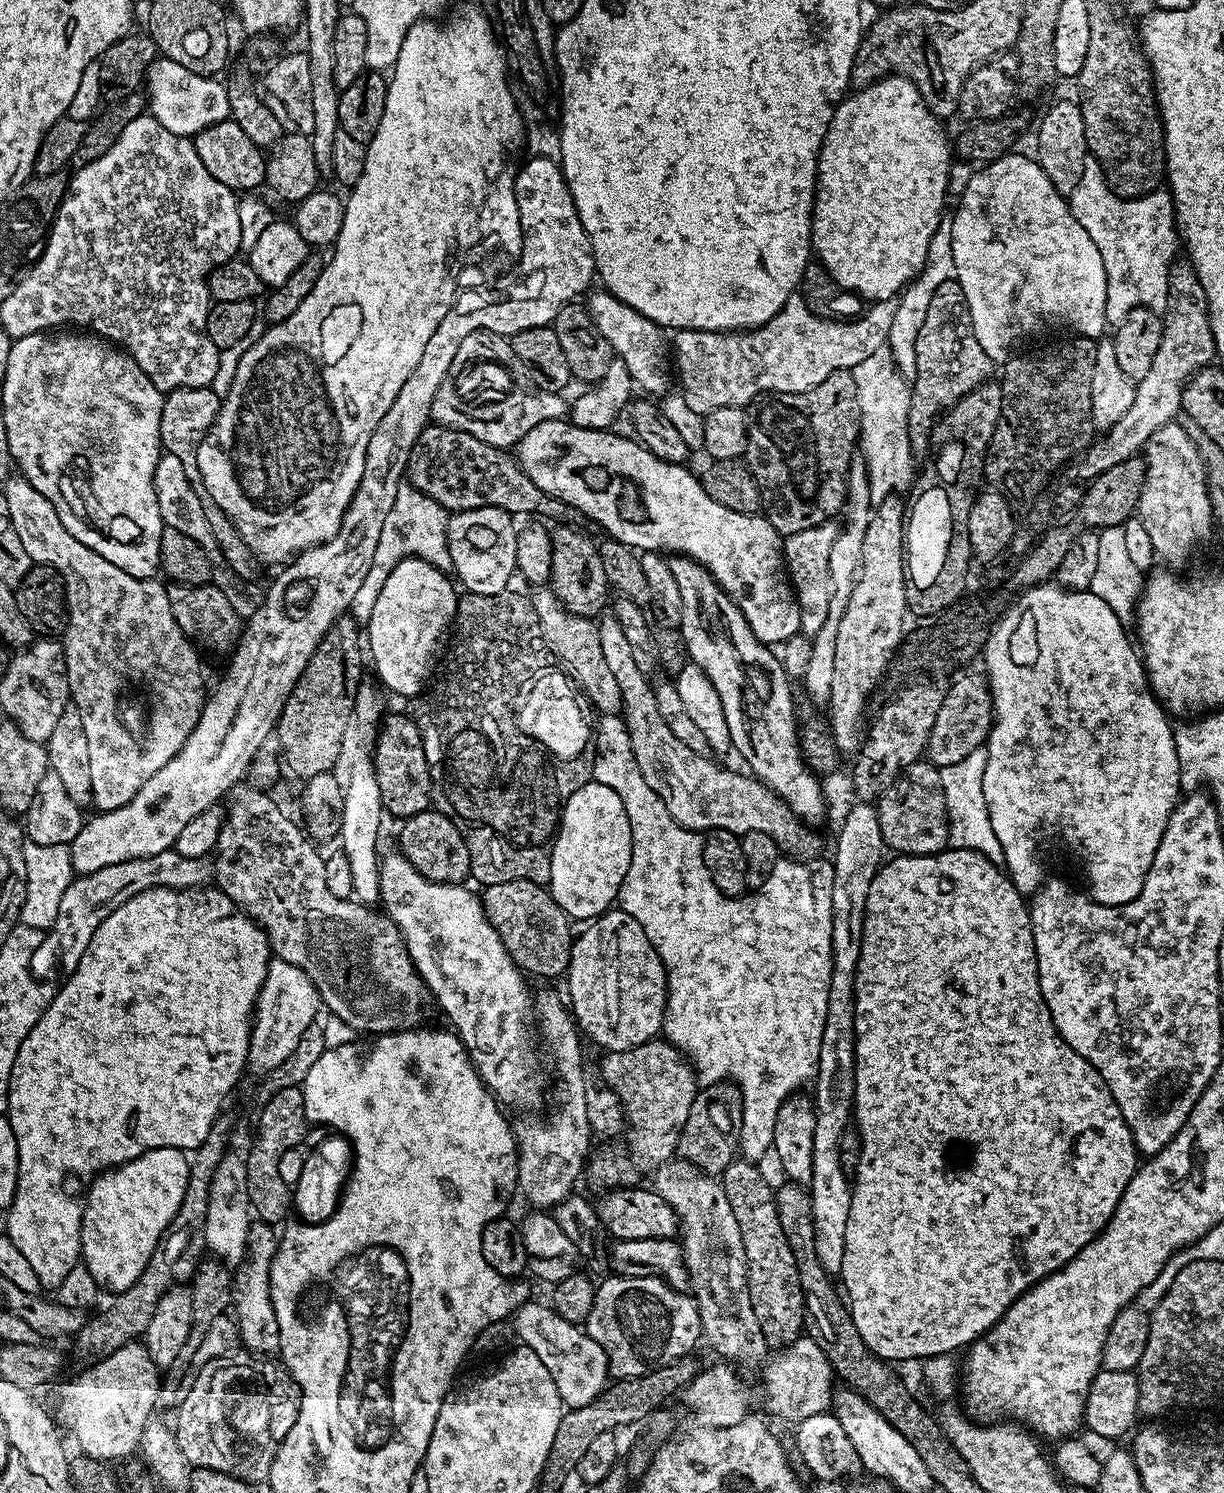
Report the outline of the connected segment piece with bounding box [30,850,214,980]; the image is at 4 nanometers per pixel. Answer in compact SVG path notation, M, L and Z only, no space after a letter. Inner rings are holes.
M175 850L154 854L150 858L118 862L114 866L102 866L102 870L77 875L60 900L58 916L52 927L31 955L32 975L39 980L46 980L49 974L58 970L71 974L89 946L90 938L94 938L94 930L98 930L100 923L110 918L110 914L114 914L122 902L130 902L130 898L151 888L202 888L213 876L213 865L207 859L183 857Z

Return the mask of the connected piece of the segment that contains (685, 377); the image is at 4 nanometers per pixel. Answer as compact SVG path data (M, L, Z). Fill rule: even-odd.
M795 292L783 304L782 310L760 328L735 333L679 329L672 338L672 360L678 384L680 380L679 393L689 409L702 417L718 409L749 407L748 404L760 395L805 393L821 385L832 373L853 370L878 347L887 344L896 305L893 299L875 301L858 322L827 320L814 315L806 306L804 297Z

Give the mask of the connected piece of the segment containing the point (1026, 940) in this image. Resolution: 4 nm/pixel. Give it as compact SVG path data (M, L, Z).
M949 847L943 852L937 852L934 856L896 854L876 873L874 882L870 882L870 898L866 898L862 950L856 971L856 1093L852 1102L854 1105L854 1124L860 1133L861 1156L857 1164L856 1177L852 1184L850 1218L846 1222L846 1250L842 1254L842 1270L839 1279L842 1281L842 1288L846 1293L847 1303L850 1305L854 1326L858 1326L858 1334L862 1334L862 1342L866 1342L866 1346L875 1356L889 1362L897 1362L896 1360L923 1362L929 1356L956 1354L959 1348L961 1350L967 1349L977 1338L984 1335L985 1332L989 1332L1023 1292L1027 1292L1029 1288L1034 1287L1037 1282L1049 1276L1050 1273L1063 1268L1086 1245L1100 1235L1100 1231L1107 1226L1109 1218L1114 1214L1130 1178L1136 1175L1138 1167L1136 1144L1132 1141L1130 1130L1126 1126L1106 1082L1100 1077L1098 1070L1094 1070L1090 1066L1090 1062L1083 1060L1062 1039L1050 1018L1050 1010L1042 998L1042 990L1040 989L1036 951L1034 950L1034 934L1030 923L1030 908L1025 897L1021 896L1020 891L1014 887L1007 871L1001 865L990 862L990 858L986 858L974 850Z

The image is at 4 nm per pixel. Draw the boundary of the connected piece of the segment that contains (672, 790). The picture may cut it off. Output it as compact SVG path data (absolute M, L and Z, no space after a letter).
M605 615L598 627L602 654L606 654L606 666L610 666L610 674L614 674L618 680L622 719L630 734L630 746L638 762L638 770L642 770L642 778L646 778L650 790L662 798L666 810L670 810L674 819L683 828L701 834L713 828L737 834L761 832L769 836L784 854L795 853L792 852L795 848L810 847L812 836L808 832L811 831L761 780L743 771L731 772L728 768L719 768L708 756L694 754L694 750L682 746L682 742L674 738L670 726L666 726L666 722L662 722L662 714L658 714L656 694L649 677L638 670L638 666L634 666L630 642L626 642L626 634L622 634L622 626L618 626L616 617Z

